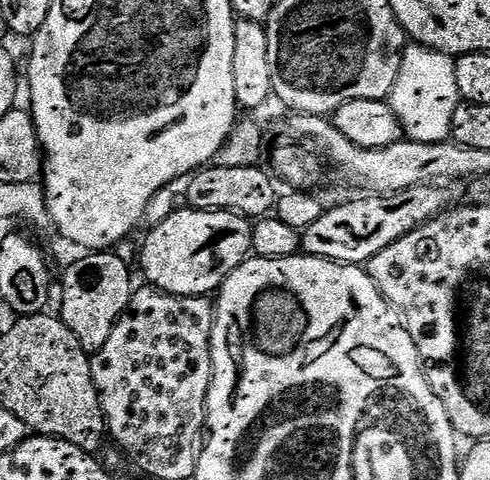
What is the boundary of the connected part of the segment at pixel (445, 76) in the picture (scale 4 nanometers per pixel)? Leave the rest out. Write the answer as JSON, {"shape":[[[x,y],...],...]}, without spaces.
{"shape":[[[408,43],[404,46],[398,79],[394,79],[388,106],[398,115],[404,137],[418,143],[442,143],[452,136],[454,111],[462,104],[458,91],[458,78],[454,76],[456,58],[448,53],[427,49],[424,45]]]}

